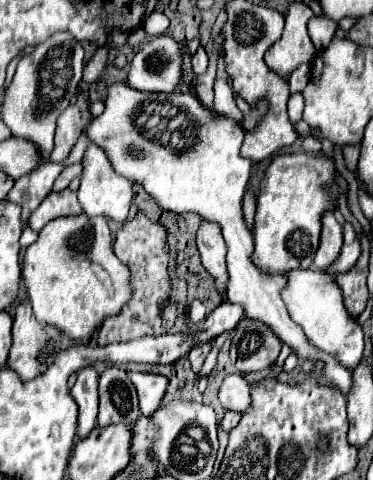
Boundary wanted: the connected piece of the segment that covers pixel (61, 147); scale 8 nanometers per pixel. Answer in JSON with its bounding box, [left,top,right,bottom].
[49,94,91,162]

